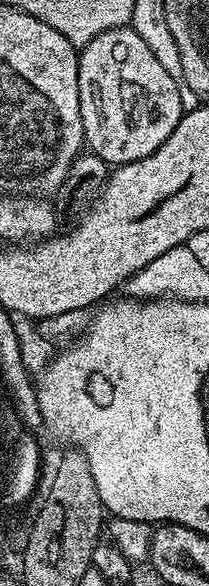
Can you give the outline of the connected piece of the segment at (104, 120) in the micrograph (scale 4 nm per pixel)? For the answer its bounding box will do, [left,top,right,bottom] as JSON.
[78,25,183,167]

